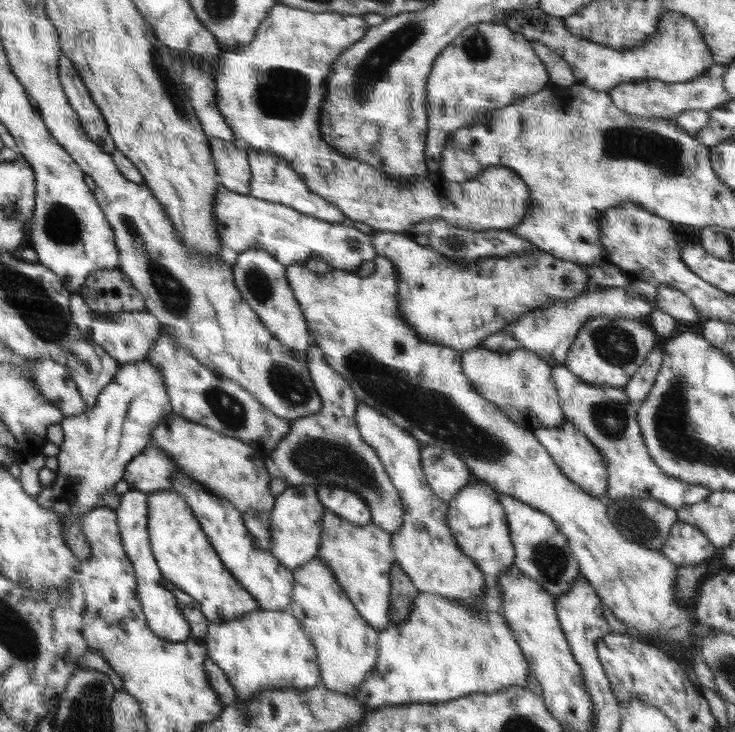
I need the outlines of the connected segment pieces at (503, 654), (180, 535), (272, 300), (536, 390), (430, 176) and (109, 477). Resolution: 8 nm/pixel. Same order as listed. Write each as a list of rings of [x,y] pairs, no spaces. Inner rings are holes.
[[[491,581],[484,590],[484,598],[480,602],[480,608],[466,608],[464,604],[460,602],[452,602],[452,600],[446,600],[444,596],[430,594],[426,592],[420,592],[414,601],[414,606],[408,616],[408,620],[400,625],[389,625],[388,628],[379,631],[378,638],[378,658],[376,661],[376,666],[372,673],[366,676],[364,683],[354,691],[354,694],[351,696],[356,698],[360,704],[366,704],[370,710],[378,709],[379,707],[390,707],[393,705],[396,706],[405,706],[413,705],[416,703],[444,703],[451,701],[452,699],[462,698],[464,696],[472,695],[474,693],[493,693],[502,691],[511,686],[525,687],[526,682],[528,682],[528,676],[530,676],[530,664],[524,658],[520,646],[516,643],[514,636],[512,635],[512,630],[510,626],[506,624],[506,618],[502,616],[500,612],[500,603],[502,603],[502,598],[500,598],[500,590]]]
[[[158,490],[149,493],[147,523],[151,549],[162,576],[198,601],[200,611],[209,622],[222,624],[260,609],[258,599],[224,567],[198,519],[177,492]]]
[[[254,247],[232,255],[231,269],[242,298],[249,304],[260,317],[260,321],[270,329],[276,339],[282,341],[288,349],[292,349],[292,357],[306,363],[306,353],[312,344],[311,332],[304,313],[294,297],[294,291],[286,279],[285,264],[278,262],[274,255],[266,249]]]
[[[478,346],[463,351],[462,366],[464,375],[472,382],[474,391],[498,406],[515,424],[535,432],[538,428],[560,426],[566,420],[552,383],[552,368],[532,350],[519,347],[498,353]]]
[[[280,2],[270,8],[270,11],[257,29],[254,40],[239,50],[226,50],[220,54],[216,70],[212,74],[216,85],[216,107],[244,147],[272,151],[285,160],[298,176],[303,177],[310,191],[330,201],[349,220],[365,222],[376,231],[402,234],[410,230],[412,225],[430,219],[444,219],[460,228],[475,231],[510,229],[523,222],[530,208],[530,189],[510,168],[489,167],[475,175],[472,180],[463,183],[448,181],[442,176],[442,172],[426,172],[416,175],[415,180],[404,181],[404,185],[400,186],[396,177],[384,176],[382,169],[348,157],[326,143],[320,133],[320,112],[322,100],[326,96],[326,76],[332,72],[334,60],[348,46],[356,44],[366,35],[370,27],[362,15],[350,13],[309,12]]]
[[[145,360],[121,364],[116,378],[104,389],[94,407],[82,415],[65,417],[60,423],[64,429],[64,443],[59,446],[59,453],[56,456],[58,459],[56,478],[50,485],[42,488],[42,492],[39,492],[36,498],[39,505],[47,510],[53,510],[64,521],[64,539],[74,555],[78,556],[78,560],[86,561],[92,551],[80,530],[78,517],[99,507],[99,501],[105,492],[123,480],[129,462],[151,443],[154,427],[158,427],[166,416],[173,413],[161,372]]]

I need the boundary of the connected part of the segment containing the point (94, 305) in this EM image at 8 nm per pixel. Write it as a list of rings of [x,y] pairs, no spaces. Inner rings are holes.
[[[120,268],[94,271],[78,294],[93,311],[114,313],[145,310],[145,298]]]

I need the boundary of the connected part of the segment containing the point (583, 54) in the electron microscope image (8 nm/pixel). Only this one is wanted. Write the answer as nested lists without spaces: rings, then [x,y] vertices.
[[[539,6],[533,9],[515,11],[501,19],[513,32],[527,39],[538,40],[551,48],[570,66],[580,84],[597,91],[609,92],[614,85],[636,82],[640,79],[658,79],[677,83],[689,81],[708,70],[715,62],[708,45],[702,39],[701,30],[686,15],[674,11],[664,11],[657,20],[656,31],[642,45],[626,49],[614,49],[608,45],[596,44],[584,37],[571,34],[564,19],[547,15]]]

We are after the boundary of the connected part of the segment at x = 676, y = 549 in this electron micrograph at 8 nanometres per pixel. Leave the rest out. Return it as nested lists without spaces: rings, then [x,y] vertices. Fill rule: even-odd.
[[[676,521],[660,551],[670,562],[683,567],[698,565],[702,561],[710,560],[718,549],[698,528]]]

